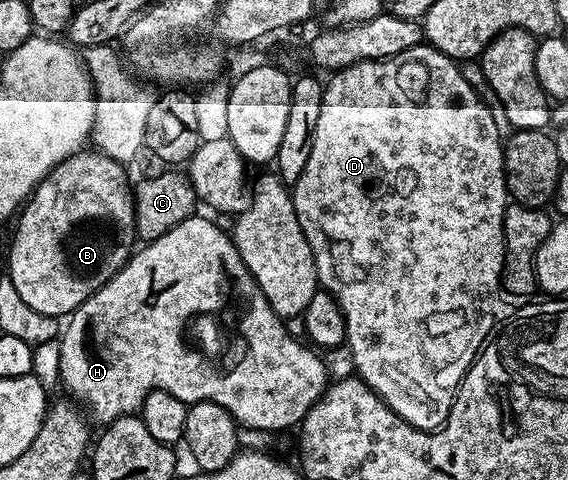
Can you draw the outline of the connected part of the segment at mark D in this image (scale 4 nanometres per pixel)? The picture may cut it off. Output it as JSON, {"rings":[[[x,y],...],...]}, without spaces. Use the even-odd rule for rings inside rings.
{"rings":[[[426,43],[383,61],[358,61],[356,65],[338,70],[332,77],[335,78],[331,82],[328,80],[323,90],[321,115],[317,118],[317,131],[313,131],[313,152],[309,155],[309,163],[305,163],[305,171],[301,171],[301,179],[297,179],[293,186],[294,213],[313,251],[315,275],[320,286],[334,294],[335,301],[343,312],[345,349],[351,352],[354,372],[398,417],[405,419],[414,429],[434,431],[446,425],[456,389],[480,349],[496,332],[497,326],[512,316],[512,302],[501,288],[503,213],[509,204],[503,174],[504,142],[497,135],[489,107],[462,78],[458,64]],[[439,165],[447,165],[443,173],[439,173]]]}

